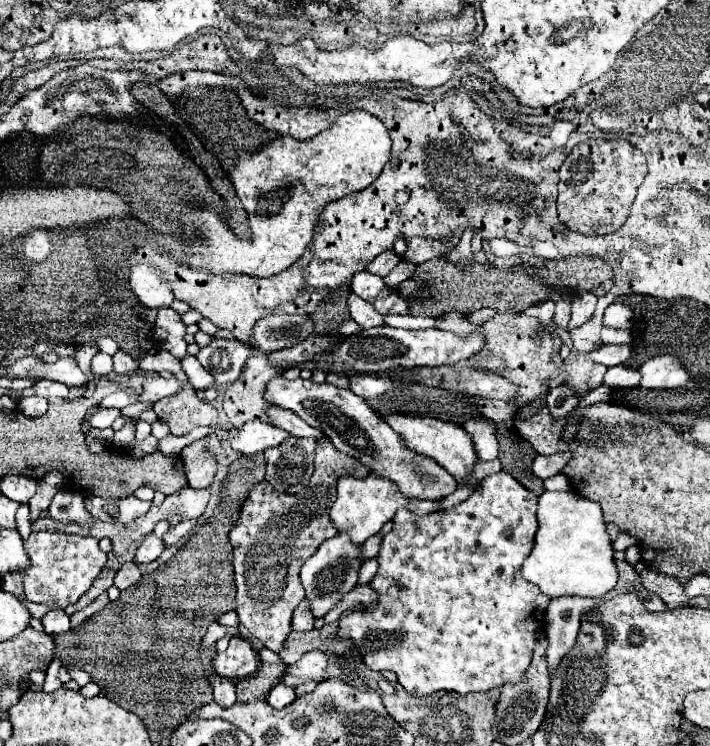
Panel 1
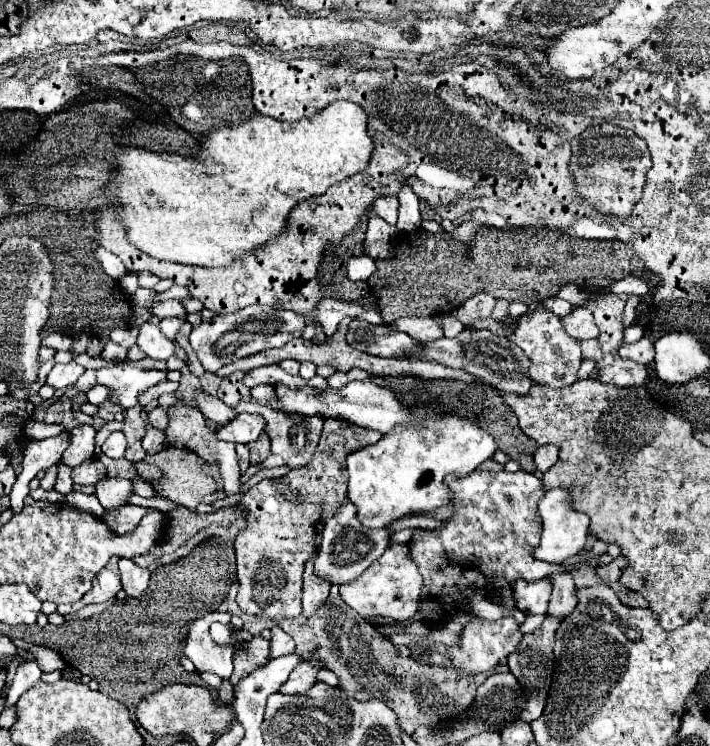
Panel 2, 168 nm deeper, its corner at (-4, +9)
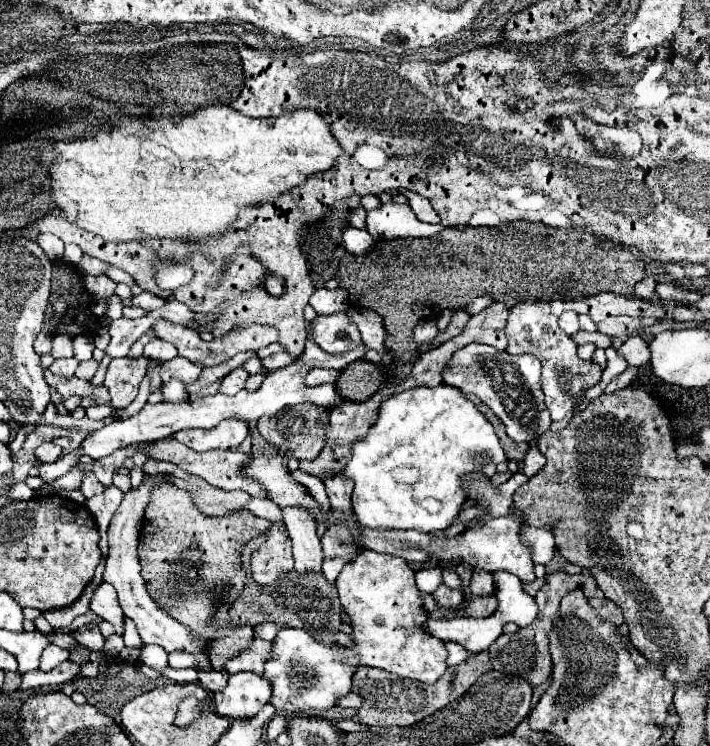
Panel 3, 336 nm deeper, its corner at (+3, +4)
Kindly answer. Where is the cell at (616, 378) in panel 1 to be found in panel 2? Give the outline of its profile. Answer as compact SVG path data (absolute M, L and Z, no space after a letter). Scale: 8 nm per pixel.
M642 336L638 342L632 344L622 344L618 354L622 358L630 358L638 364L650 364L654 360L654 344L648 336Z

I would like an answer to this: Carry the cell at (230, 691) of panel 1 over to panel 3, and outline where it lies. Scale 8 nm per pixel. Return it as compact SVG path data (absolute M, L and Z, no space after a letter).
M153 475L153 479L149 483L141 483L137 489L127 491L123 501L121 501L119 511L113 515L109 531L107 531L107 535L109 535L109 557L107 557L103 581L111 583L117 589L123 613L135 621L143 643L161 645L167 653L175 653L175 651L191 653L197 659L197 669L199 671L209 671L209 669L213 671L209 655L207 655L209 639L205 639L201 635L195 635L187 625L183 625L183 623L175 621L173 617L169 617L167 613L163 613L151 601L151 595L147 593L145 581L141 577L141 567L139 567L139 557L137 557L137 521L145 513L145 505L149 503L149 495L151 495L153 483L169 483L169 477L167 475Z

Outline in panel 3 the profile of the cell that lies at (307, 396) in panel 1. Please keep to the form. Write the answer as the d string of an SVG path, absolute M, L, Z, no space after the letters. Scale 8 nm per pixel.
M241 367L241 369L235 369L231 371L223 381L221 381L221 393L225 395L235 395L239 393L243 387L245 387L245 379L249 377L249 373Z

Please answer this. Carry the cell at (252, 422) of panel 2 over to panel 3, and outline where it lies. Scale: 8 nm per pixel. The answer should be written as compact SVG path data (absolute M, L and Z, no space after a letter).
M227 419L211 429L187 429L175 433L175 439L193 451L211 449L235 449L243 443L249 433L249 423L245 419Z

